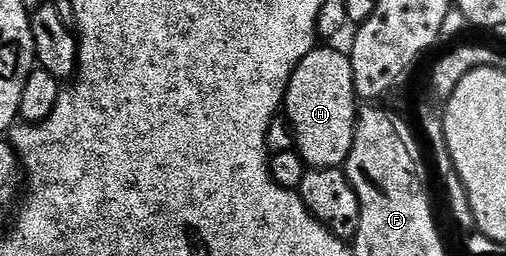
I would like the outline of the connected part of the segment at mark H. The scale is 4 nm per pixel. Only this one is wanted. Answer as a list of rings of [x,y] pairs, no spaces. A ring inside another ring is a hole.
[[[316,46],[296,66],[286,91],[284,114],[294,126],[296,150],[310,168],[342,168],[352,150],[360,101],[349,55],[322,47]]]

